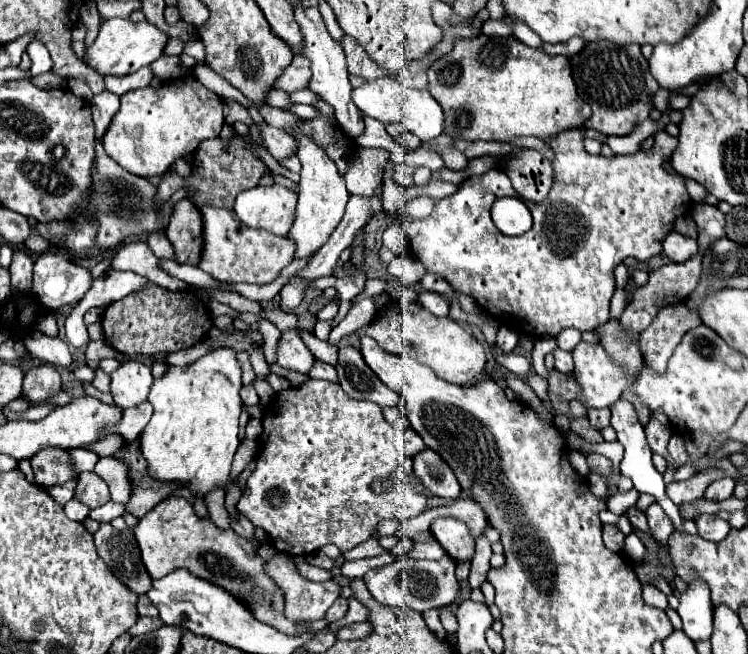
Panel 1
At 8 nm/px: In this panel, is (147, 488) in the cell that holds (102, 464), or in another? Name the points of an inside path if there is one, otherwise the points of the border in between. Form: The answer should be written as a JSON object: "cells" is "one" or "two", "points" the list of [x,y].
{"cells":"two","points":[[113,456],[114,460],[124,461],[128,465],[128,474],[132,481],[132,498],[130,498],[130,501],[127,504],[125,504]]}

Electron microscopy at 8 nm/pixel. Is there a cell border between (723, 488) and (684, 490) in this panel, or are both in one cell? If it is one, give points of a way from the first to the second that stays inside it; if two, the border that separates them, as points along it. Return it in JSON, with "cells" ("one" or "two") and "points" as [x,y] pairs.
{"cells":"two","points":[[703,500],[707,487],[711,483],[713,483],[713,481],[716,481],[720,478],[728,477],[729,475]]}

